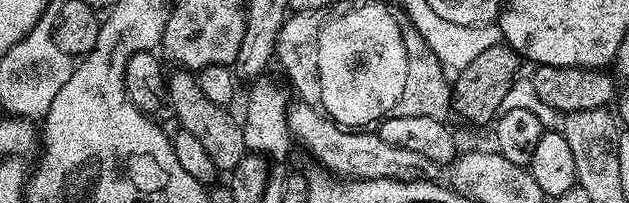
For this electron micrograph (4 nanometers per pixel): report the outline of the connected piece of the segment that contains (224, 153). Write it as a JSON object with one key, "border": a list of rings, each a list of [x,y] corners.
{"border":[[[176,72],[167,79],[166,82],[166,102],[171,113],[176,115],[181,127],[190,132],[206,148],[206,153],[216,166],[217,171],[231,172],[246,155],[243,142],[243,132],[241,123],[236,122],[228,115],[229,111],[223,106],[213,104],[202,93],[202,88],[198,88],[198,80],[188,72]]]}

